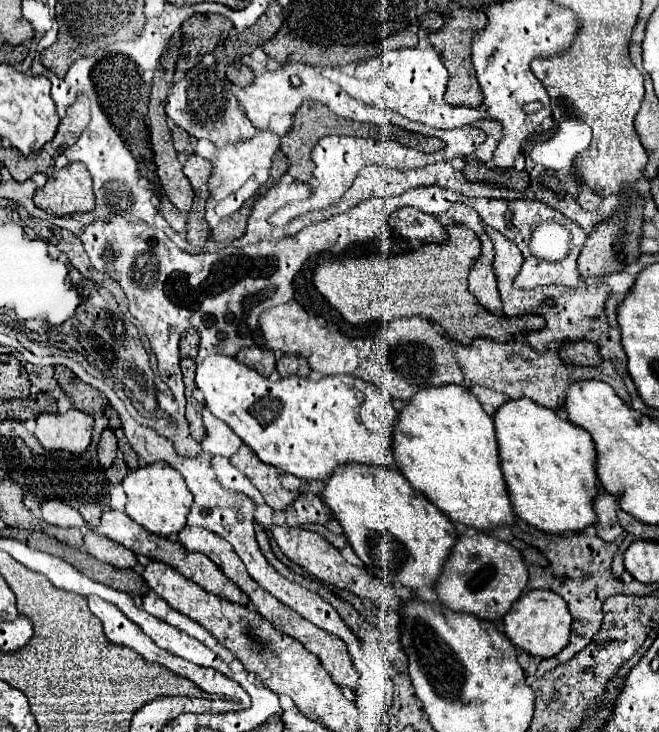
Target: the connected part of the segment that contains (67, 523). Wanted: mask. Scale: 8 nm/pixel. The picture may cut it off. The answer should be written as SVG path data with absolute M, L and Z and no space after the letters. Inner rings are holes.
M50 500L42 506L42 518L54 526L62 528L81 528L86 525L84 519L74 508L58 500Z

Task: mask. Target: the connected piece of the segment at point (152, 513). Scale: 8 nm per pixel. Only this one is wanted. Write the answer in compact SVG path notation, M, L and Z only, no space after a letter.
M154 462L154 464L140 466L136 470L130 470L122 486L124 486L124 492L128 494L126 514L132 520L136 520L140 526L144 526L148 532L158 536L170 536L170 534L178 534L186 526L186 518L194 496L186 488L182 474L170 468L170 464Z

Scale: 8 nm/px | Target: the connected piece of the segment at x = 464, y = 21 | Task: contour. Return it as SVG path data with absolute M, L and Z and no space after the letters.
M458 8L458 10L454 10L446 16L444 26L440 30L434 30L434 32L428 34L428 42L436 50L440 50L442 64L450 72L450 80L448 80L444 100L452 106L480 106L480 102L482 102L482 92L480 92L480 86L476 82L476 72L472 68L472 62L470 62L470 38L472 38L472 32L476 28L482 28L484 24L486 24L484 10Z

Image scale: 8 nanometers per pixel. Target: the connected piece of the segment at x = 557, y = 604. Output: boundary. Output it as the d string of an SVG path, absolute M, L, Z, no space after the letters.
M528 590L512 604L502 622L504 622L504 634L510 638L514 646L526 650L532 656L550 658L558 654L562 648L566 648L572 616L568 612L566 602L558 594L548 590Z

